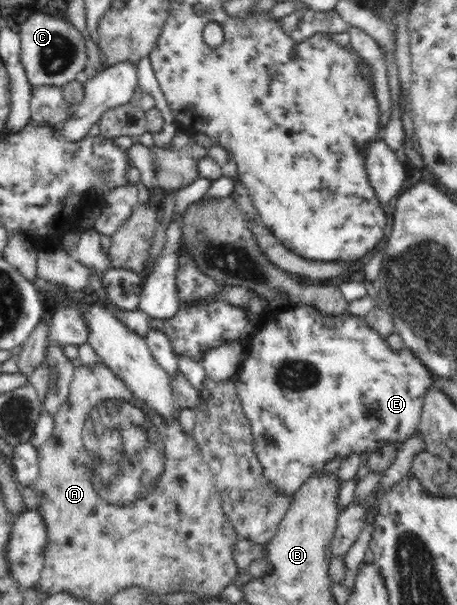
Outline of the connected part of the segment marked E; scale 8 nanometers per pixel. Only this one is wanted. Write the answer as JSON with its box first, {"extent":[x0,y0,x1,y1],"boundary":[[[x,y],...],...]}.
{"extent":[235,305,433,495],"boundary":[[[297,305],[295,308],[284,309],[281,311],[269,311],[261,320],[262,326],[257,326],[255,331],[251,334],[251,343],[249,343],[247,358],[242,363],[240,370],[237,375],[235,375],[236,383],[235,389],[237,390],[237,395],[241,400],[242,410],[246,415],[246,418],[249,420],[251,433],[252,433],[252,448],[255,450],[258,462],[261,464],[263,468],[264,478],[268,481],[268,484],[278,491],[279,495],[293,495],[304,483],[308,480],[308,477],[311,474],[321,472],[323,466],[331,461],[334,457],[339,457],[341,460],[343,458],[348,457],[351,453],[357,453],[361,455],[364,451],[375,452],[378,447],[381,447],[383,444],[387,442],[391,442],[391,444],[397,444],[397,447],[401,445],[405,440],[408,440],[416,433],[416,427],[419,423],[421,417],[421,408],[424,400],[424,393],[429,389],[433,388],[433,377],[427,366],[423,364],[421,359],[417,358],[417,355],[413,355],[413,351],[409,351],[407,347],[400,352],[394,353],[390,347],[385,342],[385,338],[379,335],[378,331],[371,329],[362,316],[353,315],[351,313],[345,313],[345,315],[339,315],[339,317],[331,317],[330,315],[323,315],[319,313],[313,306],[310,305]]]}

